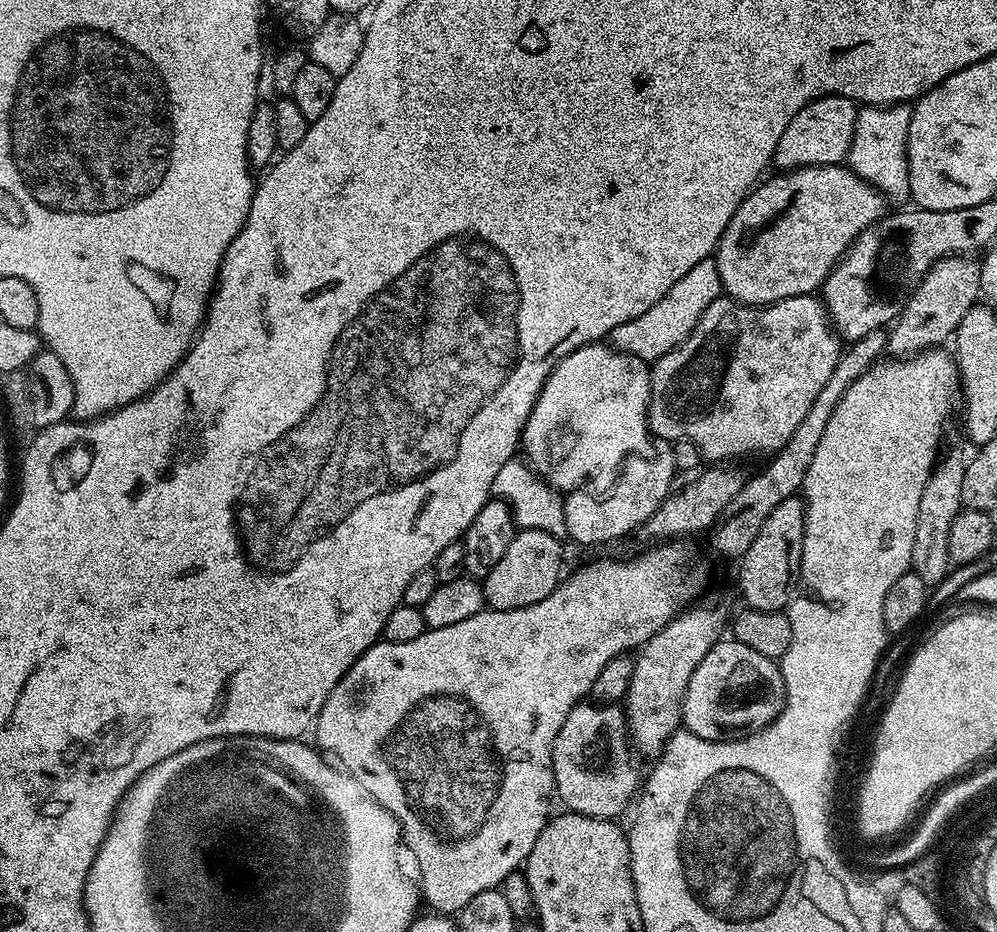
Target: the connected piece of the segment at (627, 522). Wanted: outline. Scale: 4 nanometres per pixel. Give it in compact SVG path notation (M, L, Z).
M664 450L657 456L652 455L628 457L624 461L622 474L616 477L616 483L603 494L596 495L588 490L571 493L564 506L567 535L573 536L580 544L608 544L611 540L630 535L635 528L636 531L643 529L647 520L660 509L662 502L673 491L672 475L678 472L674 454L670 450Z

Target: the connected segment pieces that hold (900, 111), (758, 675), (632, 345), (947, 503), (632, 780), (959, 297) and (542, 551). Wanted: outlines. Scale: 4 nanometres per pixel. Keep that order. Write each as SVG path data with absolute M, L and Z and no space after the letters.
M904 102L891 106L864 106L856 114L847 167L889 197L909 195L908 131L911 117L912 109Z
M721 638L698 662L698 670L690 674L680 715L687 731L698 738L719 740L722 734L765 728L778 718L784 698L784 679L777 661L750 650L735 638Z
M709 258L698 262L694 270L686 270L646 314L638 314L638 318L630 318L630 322L622 322L622 326L614 326L610 334L611 347L617 352L625 352L634 358L642 359L647 362L654 362L670 350L674 350L682 343L689 334L698 326L706 306L714 302L722 294L720 279L718 278L718 266L715 259Z
M948 456L933 467L932 475L928 478L928 485L922 490L922 498L918 502L918 518L914 530L914 550L912 551L911 571L922 578L922 582L929 586L940 584L944 575L950 569L948 551L950 550L950 526L956 513L961 511L962 505L962 474L965 461L956 456Z
M581 702L570 710L566 722L562 722L562 730L558 730L558 738L554 738L554 792L569 812L603 820L620 818L627 808L629 811L642 784L642 776L636 773L636 764L632 761L628 721L623 707L615 703L588 703Z
M953 254L943 256L924 275L922 282L908 298L904 311L891 325L887 333L887 351L896 358L907 358L917 352L943 345L944 339L955 333L956 327L966 314L977 307L980 295L980 264L971 255Z
M520 528L515 533L506 554L484 577L484 602L494 610L518 610L542 602L558 587L564 568L564 548L561 537L546 534L544 530Z

